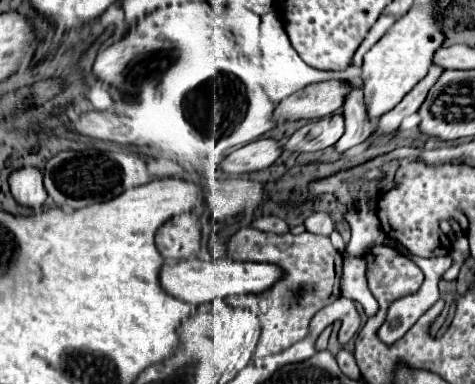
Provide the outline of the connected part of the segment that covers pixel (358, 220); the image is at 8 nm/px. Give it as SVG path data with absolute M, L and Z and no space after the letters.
M348 211L344 217L350 223L352 239L346 245L346 249L342 251L342 255L346 253L348 257L362 257L374 245L384 243L386 235L380 229L380 219L376 217L376 213L368 213L368 211L354 213L354 211Z

